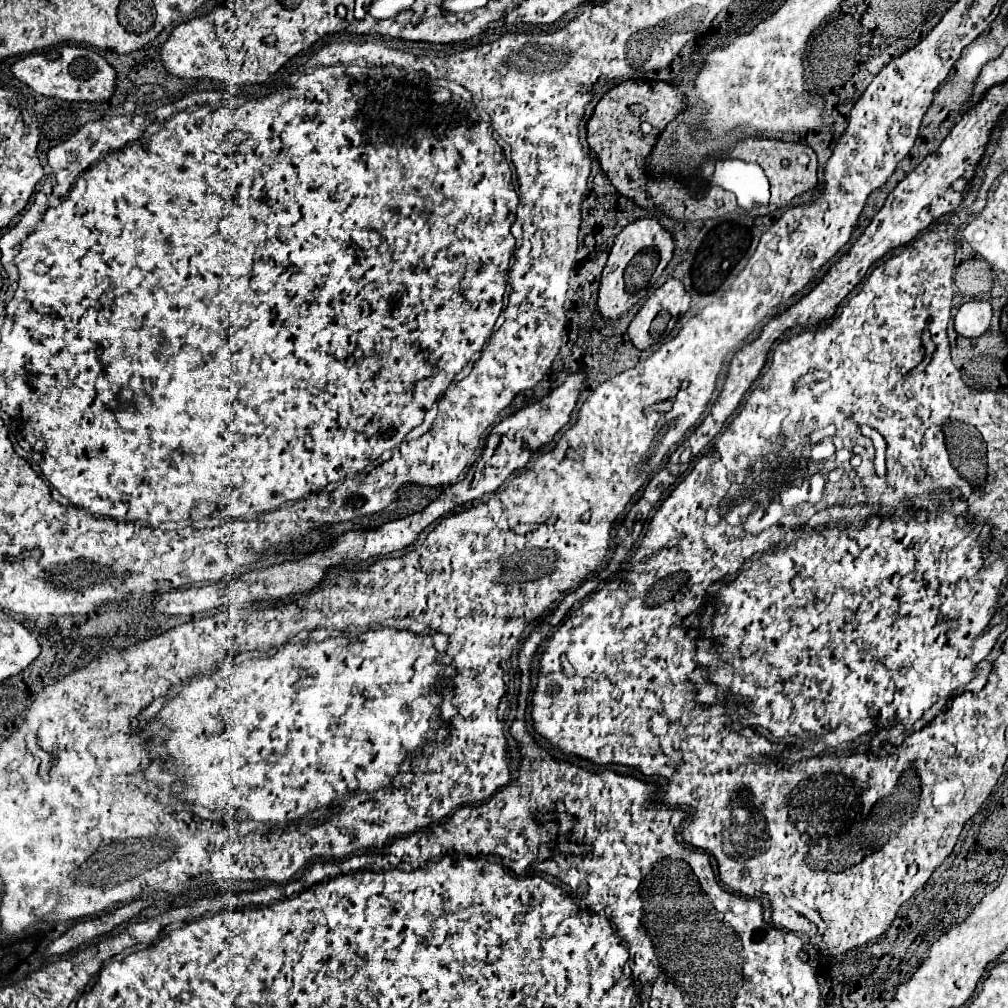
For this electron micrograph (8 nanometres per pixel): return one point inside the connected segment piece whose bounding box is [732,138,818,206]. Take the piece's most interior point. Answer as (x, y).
(792, 166)

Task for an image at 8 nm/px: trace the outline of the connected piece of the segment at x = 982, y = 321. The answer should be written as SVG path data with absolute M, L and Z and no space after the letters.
M966 302L958 308L954 318L954 328L960 336L978 338L982 336L992 322L992 306L988 302Z

